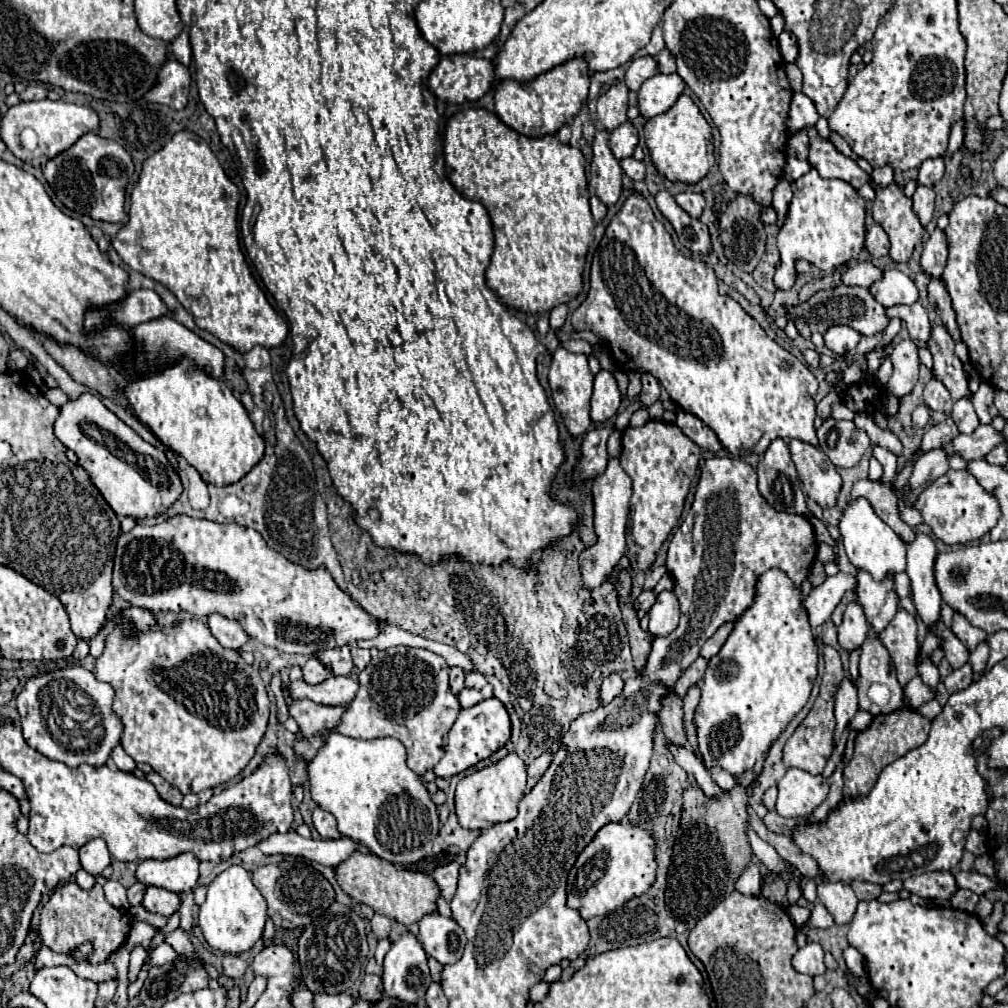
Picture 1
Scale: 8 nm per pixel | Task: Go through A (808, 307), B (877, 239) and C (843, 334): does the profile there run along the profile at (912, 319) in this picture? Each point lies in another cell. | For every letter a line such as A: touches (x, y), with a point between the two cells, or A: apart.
A: touches (885, 313)
B: apart
C: apart

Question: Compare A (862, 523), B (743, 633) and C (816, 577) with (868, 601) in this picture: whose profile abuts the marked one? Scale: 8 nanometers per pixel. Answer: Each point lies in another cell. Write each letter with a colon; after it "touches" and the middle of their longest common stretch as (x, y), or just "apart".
A: touches (872, 576)
B: apart
C: apart

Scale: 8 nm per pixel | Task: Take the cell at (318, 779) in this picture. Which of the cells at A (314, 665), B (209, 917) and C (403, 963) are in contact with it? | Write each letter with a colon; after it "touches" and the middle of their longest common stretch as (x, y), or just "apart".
A: apart
B: apart
C: apart

